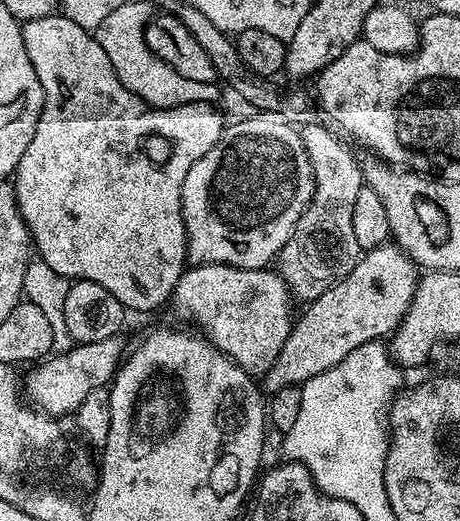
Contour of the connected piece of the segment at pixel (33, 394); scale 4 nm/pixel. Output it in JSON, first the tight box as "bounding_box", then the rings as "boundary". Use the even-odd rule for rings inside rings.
{"bounding_box":[24,335,128,419],"boundary":[[[115,335],[108,339],[100,339],[96,343],[88,343],[87,345],[75,344],[73,348],[65,352],[57,352],[35,364],[34,369],[27,377],[24,377],[24,397],[27,402],[35,410],[41,411],[48,417],[55,419],[69,418],[77,413],[80,403],[84,403],[84,399],[88,399],[88,395],[94,389],[107,388],[114,380],[114,374],[118,372],[123,360],[124,354],[127,352],[128,345],[121,341],[121,336]]]}

